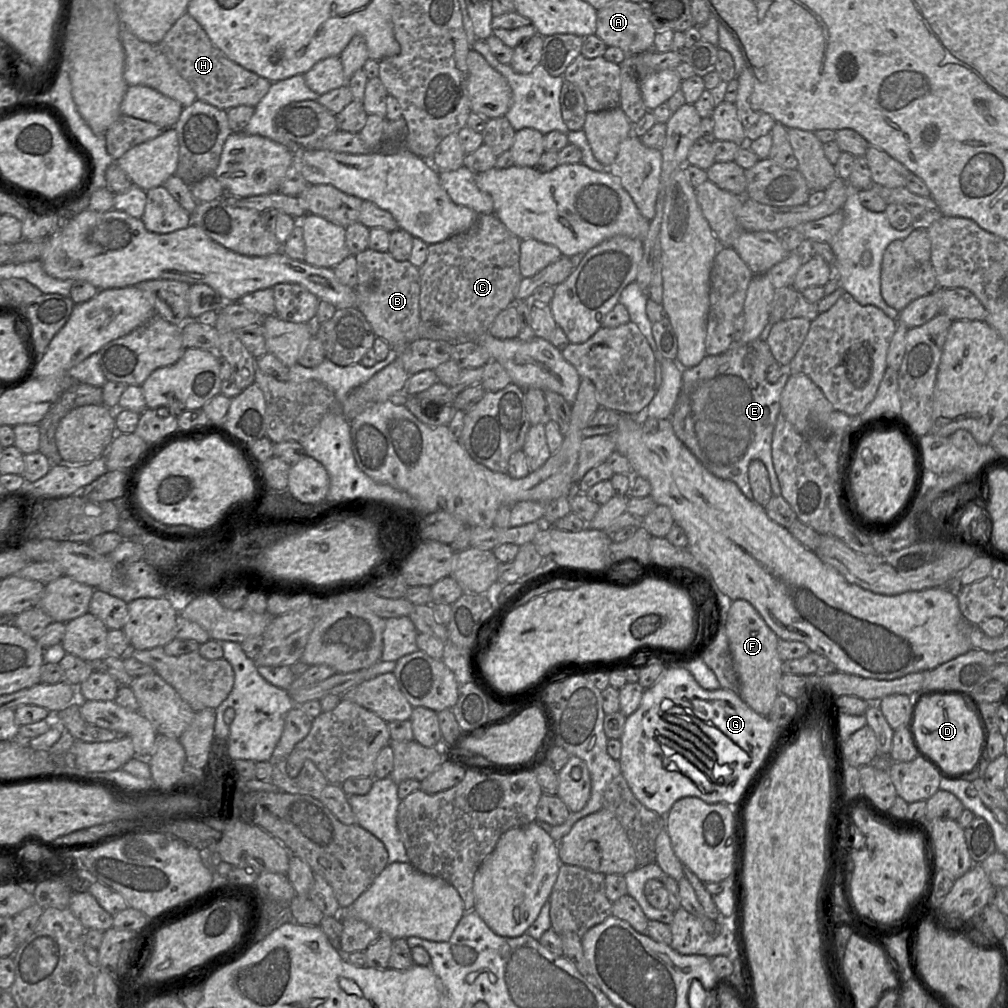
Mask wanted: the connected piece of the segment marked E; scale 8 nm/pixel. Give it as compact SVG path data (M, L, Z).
M749 344L733 346L720 355L706 355L702 361L682 372L682 386L671 417L676 436L686 445L699 462L714 476L734 482L743 495L753 500L748 477L748 467L752 460L758 459L765 465L772 495L781 496L780 483L772 460L772 436L776 420L780 414L781 393L789 379L784 373L779 380L771 384L766 380L766 370L772 364L760 361L760 373L751 370L750 359L747 358Z

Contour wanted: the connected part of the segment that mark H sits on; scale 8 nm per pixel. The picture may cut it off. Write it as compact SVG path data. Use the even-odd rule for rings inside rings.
M187 12L165 34L159 49L190 84L197 98L222 110L245 105L255 107L267 94L271 82L230 60L210 40L202 26Z

